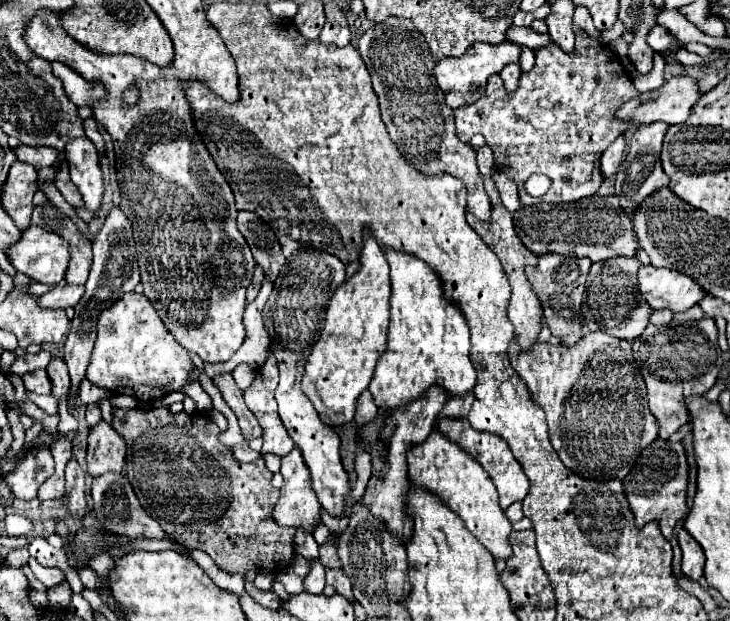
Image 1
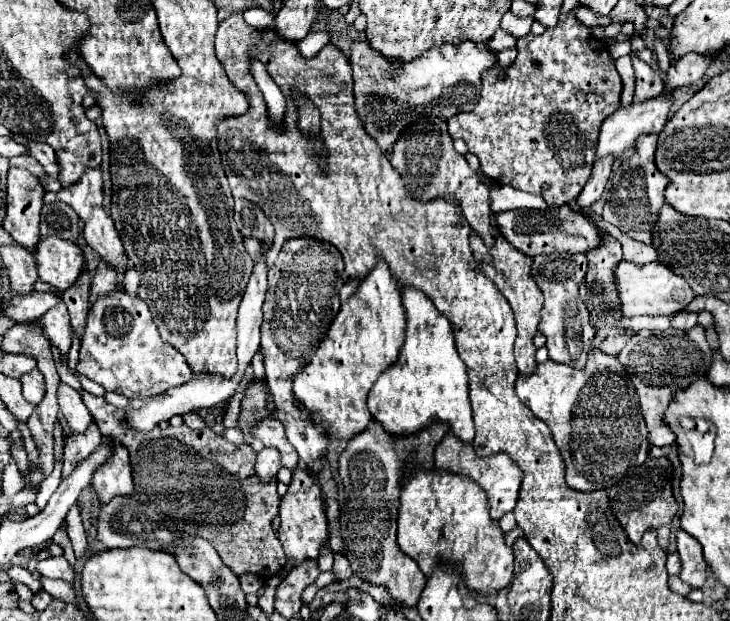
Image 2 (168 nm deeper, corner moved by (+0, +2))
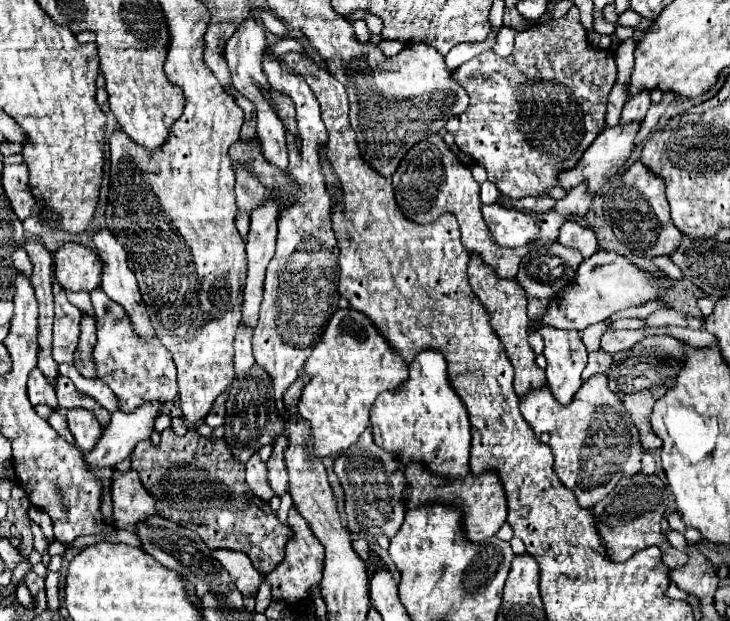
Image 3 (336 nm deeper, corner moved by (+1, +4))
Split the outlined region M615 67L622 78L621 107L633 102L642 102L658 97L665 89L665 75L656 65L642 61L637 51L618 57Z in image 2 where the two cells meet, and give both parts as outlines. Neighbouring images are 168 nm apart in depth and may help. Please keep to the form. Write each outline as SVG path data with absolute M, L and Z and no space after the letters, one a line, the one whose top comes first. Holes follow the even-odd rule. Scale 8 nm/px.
M637 51L629 55L635 71L635 92L633 102L642 102L649 98L658 97L665 89L665 75L656 65L642 61Z
M626 55L615 60L615 67L622 78L623 93L621 96L621 107L633 103L635 92L635 71L631 57Z

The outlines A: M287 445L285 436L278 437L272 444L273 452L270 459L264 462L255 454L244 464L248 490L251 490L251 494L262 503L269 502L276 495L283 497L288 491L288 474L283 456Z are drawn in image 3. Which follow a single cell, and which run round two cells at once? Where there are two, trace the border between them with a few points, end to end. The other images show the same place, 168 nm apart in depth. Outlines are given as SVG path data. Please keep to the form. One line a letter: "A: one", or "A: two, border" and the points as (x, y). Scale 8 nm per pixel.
A: two, border (266, 462), (266, 482), (275, 495)

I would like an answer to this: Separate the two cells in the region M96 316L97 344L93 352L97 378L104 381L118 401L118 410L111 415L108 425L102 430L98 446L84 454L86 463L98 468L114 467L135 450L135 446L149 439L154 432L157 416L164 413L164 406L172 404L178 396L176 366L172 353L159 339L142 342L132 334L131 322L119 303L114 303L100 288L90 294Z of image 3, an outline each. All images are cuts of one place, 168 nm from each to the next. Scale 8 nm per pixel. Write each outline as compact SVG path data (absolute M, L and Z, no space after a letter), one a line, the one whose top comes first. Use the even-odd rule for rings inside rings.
M100 288L90 294L96 316L97 344L93 352L97 378L104 381L118 401L118 410L135 411L147 402L172 404L178 396L176 366L172 353L159 339L142 342L132 334L131 322L119 303L114 303Z
M147 402L142 407L138 407L135 411L128 413L116 410L111 415L108 425L103 428L98 446L95 446L94 450L91 450L88 454L84 454L86 463L95 470L98 468L114 467L114 465L123 461L127 456L130 456L130 453L135 450L135 446L139 442L151 437L154 432L154 421L162 413L164 413L164 406L159 402Z

